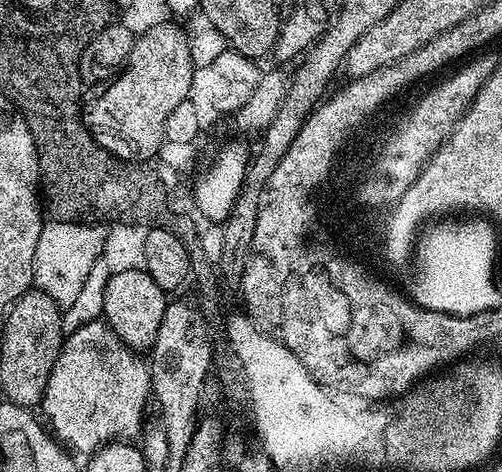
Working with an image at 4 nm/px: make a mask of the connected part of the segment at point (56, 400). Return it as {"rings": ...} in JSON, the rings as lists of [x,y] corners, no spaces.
{"rings":[[[97,321],[88,323],[82,328],[76,329],[75,332],[67,334],[62,340],[62,348],[60,349],[60,357],[56,357],[56,365],[52,365],[52,377],[48,377],[48,385],[46,392],[40,404],[40,411],[46,414],[44,416],[45,422],[48,424],[49,430],[52,432],[54,439],[62,445],[62,447],[69,449],[71,452],[86,451],[85,453],[93,453],[99,447],[105,447],[107,443],[115,441],[134,441],[143,434],[144,420],[142,421],[142,414],[146,411],[146,402],[150,403],[152,399],[151,386],[151,368],[148,366],[147,360],[130,347],[112,330],[104,321]]]}

